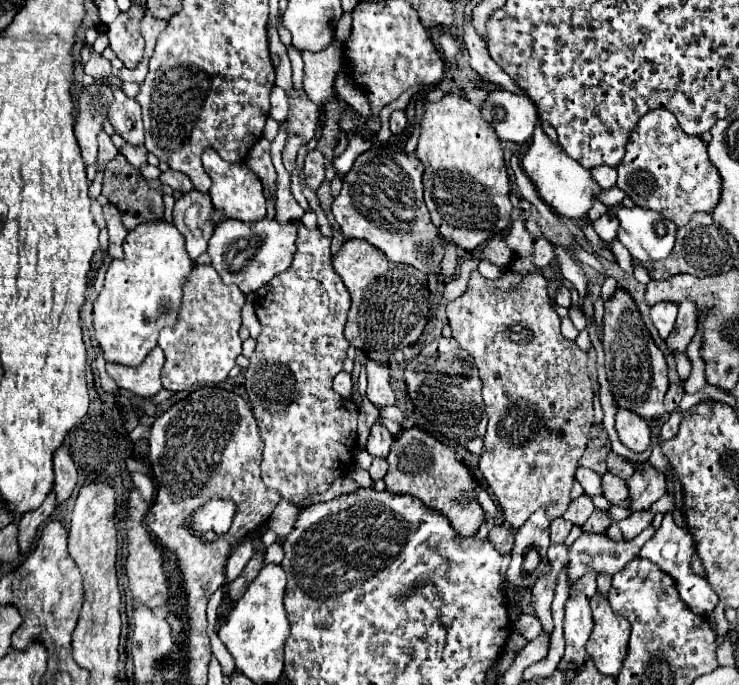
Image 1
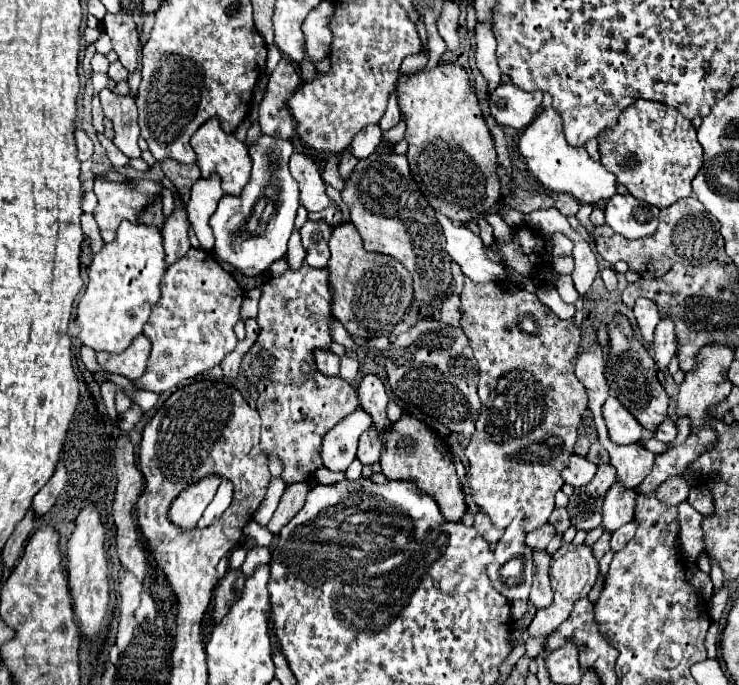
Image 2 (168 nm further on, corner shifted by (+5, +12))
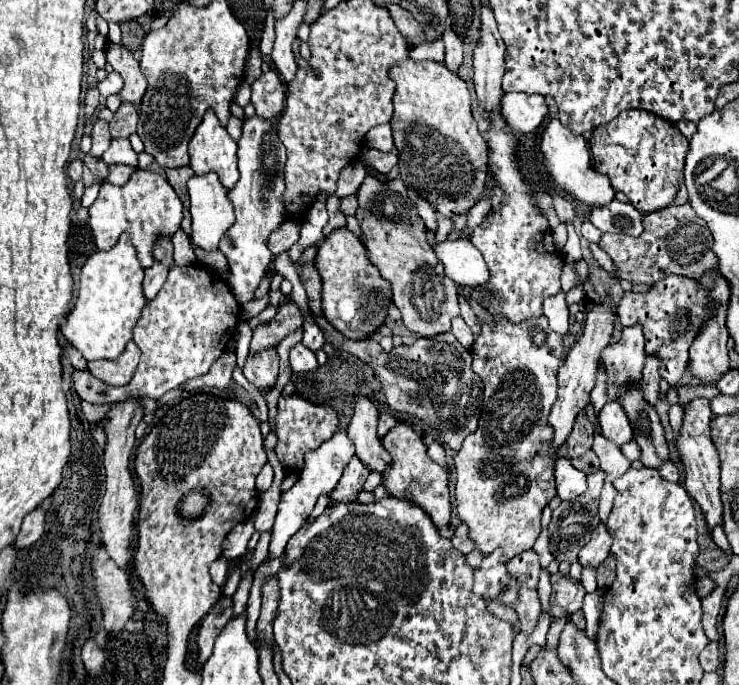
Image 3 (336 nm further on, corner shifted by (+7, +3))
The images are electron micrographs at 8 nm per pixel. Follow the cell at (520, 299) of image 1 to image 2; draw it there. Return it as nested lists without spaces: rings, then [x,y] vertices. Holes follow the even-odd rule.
[[[465,278],[465,286],[461,292],[461,306],[463,306],[461,326],[469,338],[469,344],[473,348],[475,360],[481,370],[481,380],[479,380],[481,414],[477,418],[471,442],[465,448],[465,456],[469,460],[467,468],[469,490],[479,510],[491,518],[495,528],[499,530],[507,528],[501,540],[497,542],[497,548],[493,552],[493,562],[487,566],[487,576],[491,580],[491,586],[499,594],[509,598],[509,602],[527,600],[533,578],[533,566],[531,566],[533,552],[525,546],[525,534],[533,532],[535,528],[543,526],[549,520],[555,508],[555,492],[563,486],[561,470],[567,466],[567,460],[573,454],[577,426],[581,422],[583,410],[587,410],[587,392],[583,384],[575,380],[571,364],[579,350],[579,340],[581,340],[579,326],[573,320],[559,320],[545,304],[539,302],[537,294],[531,294],[527,290],[517,290],[515,294],[509,294],[499,282],[489,282],[483,286],[483,284],[473,284],[471,280]],[[527,450],[533,452],[527,456]],[[515,516],[523,516],[523,520],[527,520],[531,526],[523,526],[523,520],[519,518],[513,520]],[[511,558],[523,558],[525,562],[519,584],[505,584],[499,576],[501,566]]]

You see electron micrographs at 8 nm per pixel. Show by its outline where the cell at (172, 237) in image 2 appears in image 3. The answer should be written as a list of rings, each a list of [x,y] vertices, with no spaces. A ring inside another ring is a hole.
[[[155,261],[149,269],[145,269],[145,281],[143,281],[143,289],[145,289],[145,297],[147,301],[151,301],[159,289],[163,287],[165,279],[167,279],[167,273],[169,273],[169,267],[163,265],[161,261]]]

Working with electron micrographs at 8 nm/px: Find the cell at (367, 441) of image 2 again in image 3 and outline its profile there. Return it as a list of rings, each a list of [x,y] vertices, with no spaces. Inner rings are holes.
[[[353,457],[341,477],[341,481],[337,483],[337,487],[329,493],[329,497],[333,497],[333,501],[329,505],[333,505],[335,501],[341,503],[349,503],[357,499],[357,493],[363,489],[365,479],[369,477],[369,467],[359,461],[359,457]]]

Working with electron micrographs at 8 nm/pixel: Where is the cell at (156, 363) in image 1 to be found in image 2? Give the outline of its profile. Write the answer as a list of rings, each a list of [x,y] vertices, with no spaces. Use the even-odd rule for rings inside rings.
[[[139,334],[127,350],[121,354],[109,354],[109,352],[97,352],[97,362],[103,370],[109,374],[119,374],[129,380],[139,378],[147,370],[147,360],[151,352],[151,342]]]

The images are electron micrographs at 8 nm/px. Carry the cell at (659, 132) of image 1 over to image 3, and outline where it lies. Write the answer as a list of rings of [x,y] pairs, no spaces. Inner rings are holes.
[[[623,111],[611,123],[593,129],[589,141],[591,165],[609,177],[615,191],[627,195],[635,209],[653,213],[673,203],[679,193],[685,169],[685,155],[689,153],[689,139],[675,123],[661,119],[649,111]]]

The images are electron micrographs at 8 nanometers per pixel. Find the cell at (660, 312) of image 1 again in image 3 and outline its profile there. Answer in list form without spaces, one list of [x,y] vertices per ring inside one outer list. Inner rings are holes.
[[[641,325],[625,327],[621,341],[603,349],[601,363],[605,363],[605,369],[609,373],[607,381],[609,399],[617,399],[619,385],[627,385],[629,381],[641,379],[645,359],[647,353]]]

